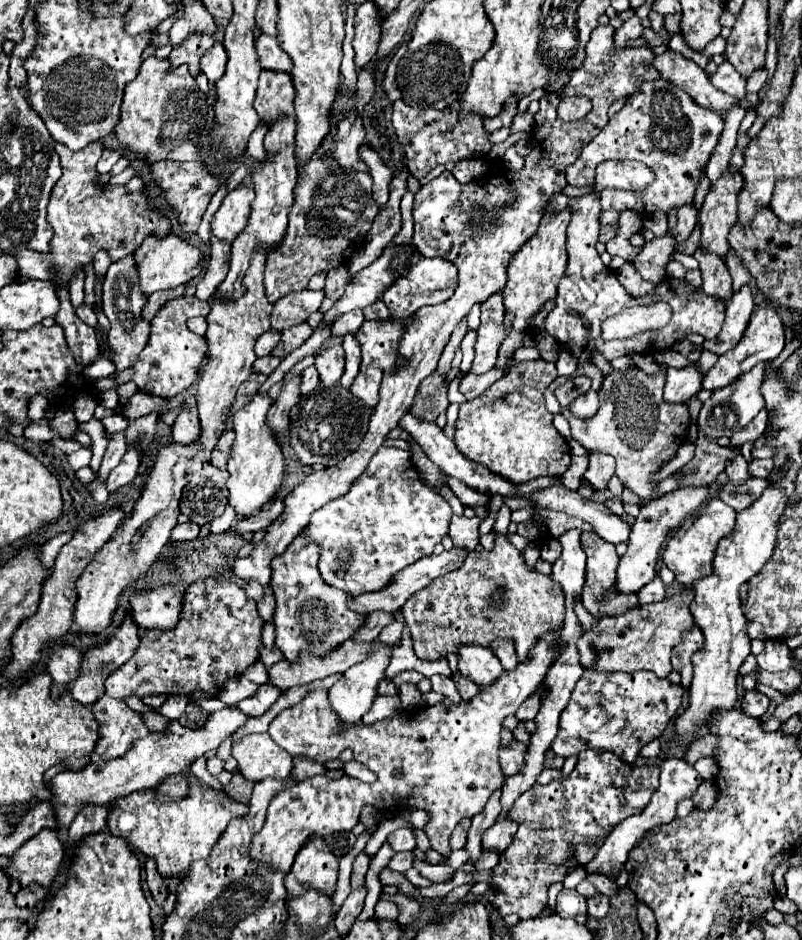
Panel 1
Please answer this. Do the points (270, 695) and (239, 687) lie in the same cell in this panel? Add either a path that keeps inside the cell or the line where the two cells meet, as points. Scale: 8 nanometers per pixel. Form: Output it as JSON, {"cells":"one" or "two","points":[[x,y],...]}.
{"cells":"two","points":[[235,706],[237,705],[237,703],[243,701],[243,699],[252,696],[252,694],[255,694],[256,690],[258,689],[258,686]]}

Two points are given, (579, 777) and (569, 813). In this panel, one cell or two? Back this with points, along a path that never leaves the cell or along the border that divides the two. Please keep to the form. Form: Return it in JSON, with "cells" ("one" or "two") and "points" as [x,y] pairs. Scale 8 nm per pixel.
{"cells":"one","points":[[570,813]]}

